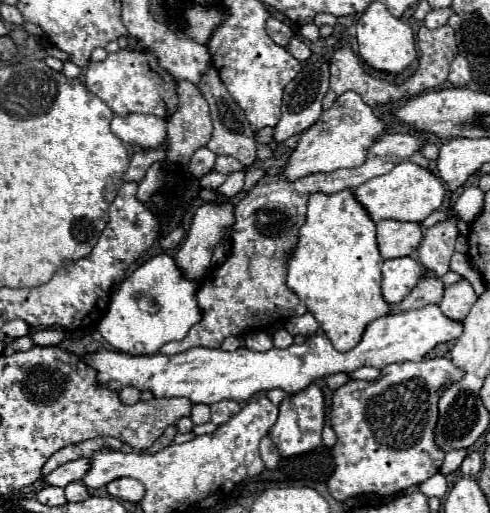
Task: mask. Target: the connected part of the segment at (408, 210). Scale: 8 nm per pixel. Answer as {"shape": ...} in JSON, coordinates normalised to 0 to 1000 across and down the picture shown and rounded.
{"shape":[[[827,312],[810,320],[798,335],[737,359],[733,366],[720,370],[720,378],[749,405],[753,421],[765,433],[786,425],[822,429],[822,433],[863,433],[884,409],[892,409],[904,398],[908,363],[904,363],[904,351],[888,343],[876,327],[863,327],[855,320]]]}

